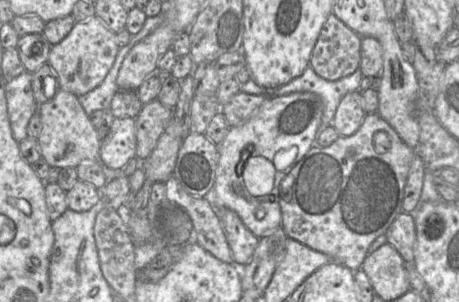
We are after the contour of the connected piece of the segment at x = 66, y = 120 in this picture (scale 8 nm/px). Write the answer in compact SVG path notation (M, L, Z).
M60 89L48 102L39 105L38 114L41 119L41 132L38 145L41 159L51 167L77 167L82 162L98 162L102 165L104 175L108 180L125 176L122 169L110 169L103 165L100 159L101 136L92 125L89 116L75 94Z

